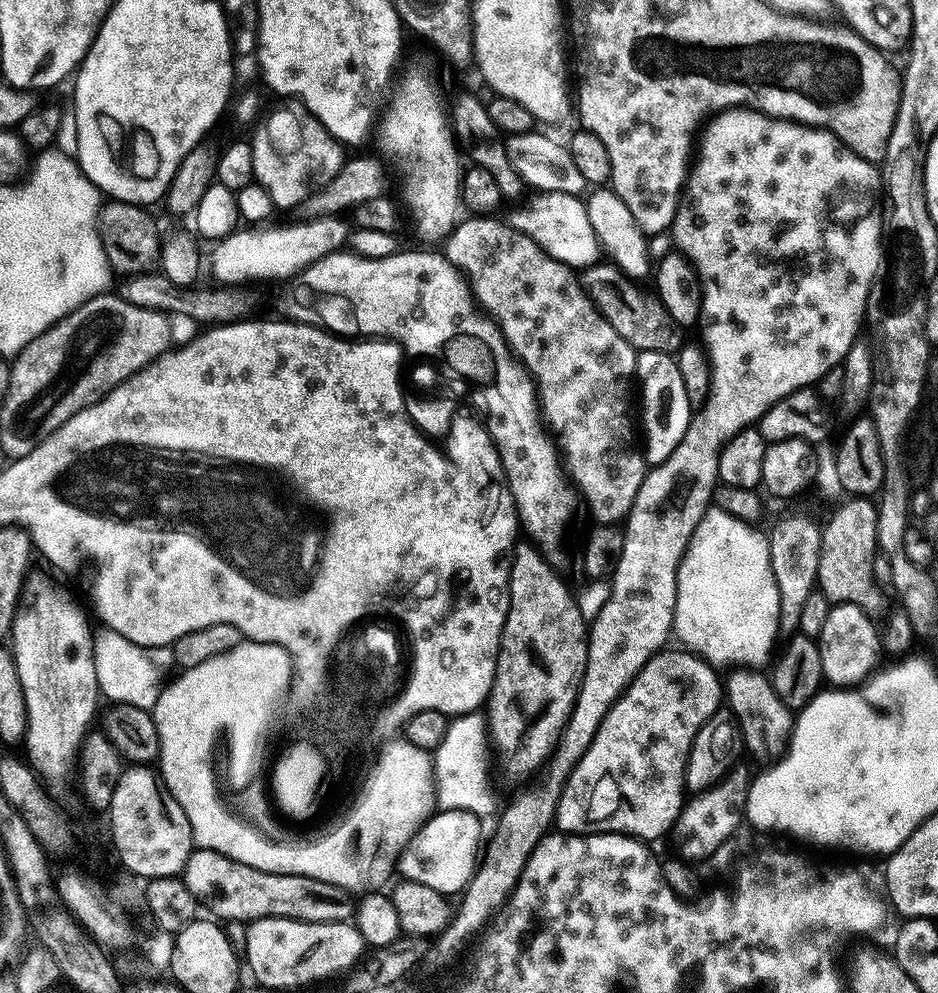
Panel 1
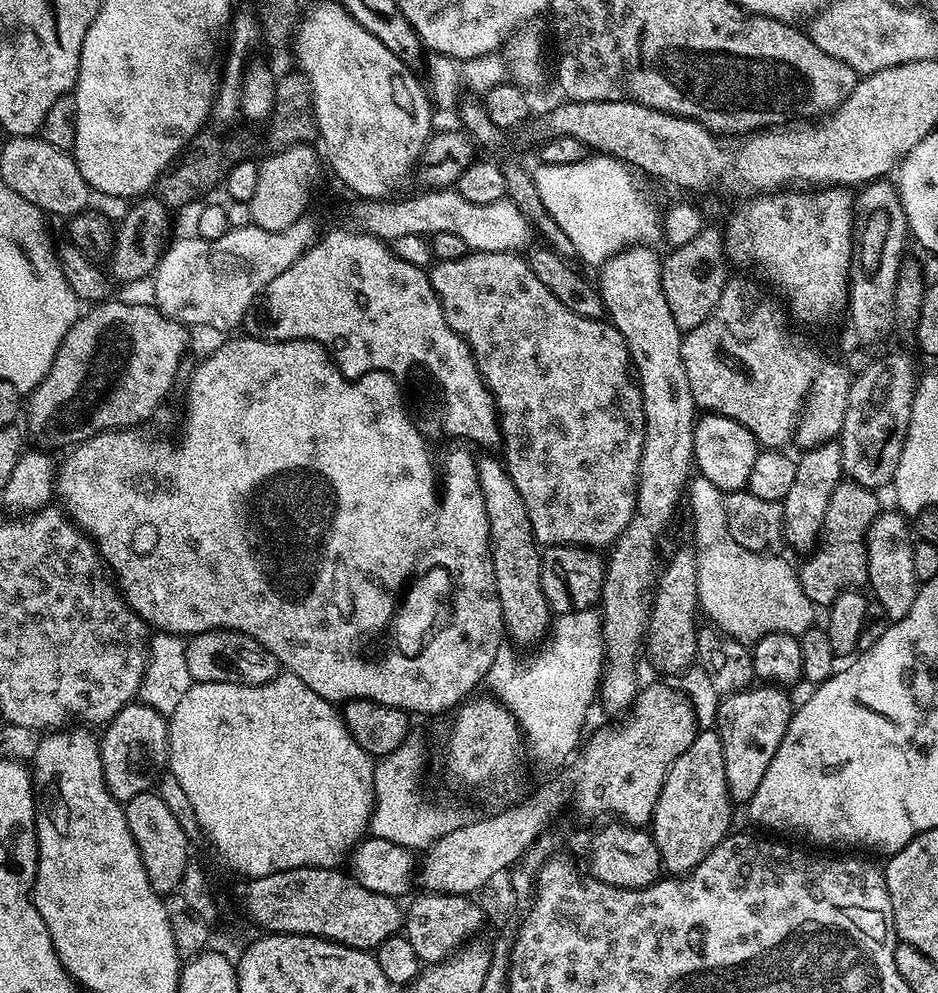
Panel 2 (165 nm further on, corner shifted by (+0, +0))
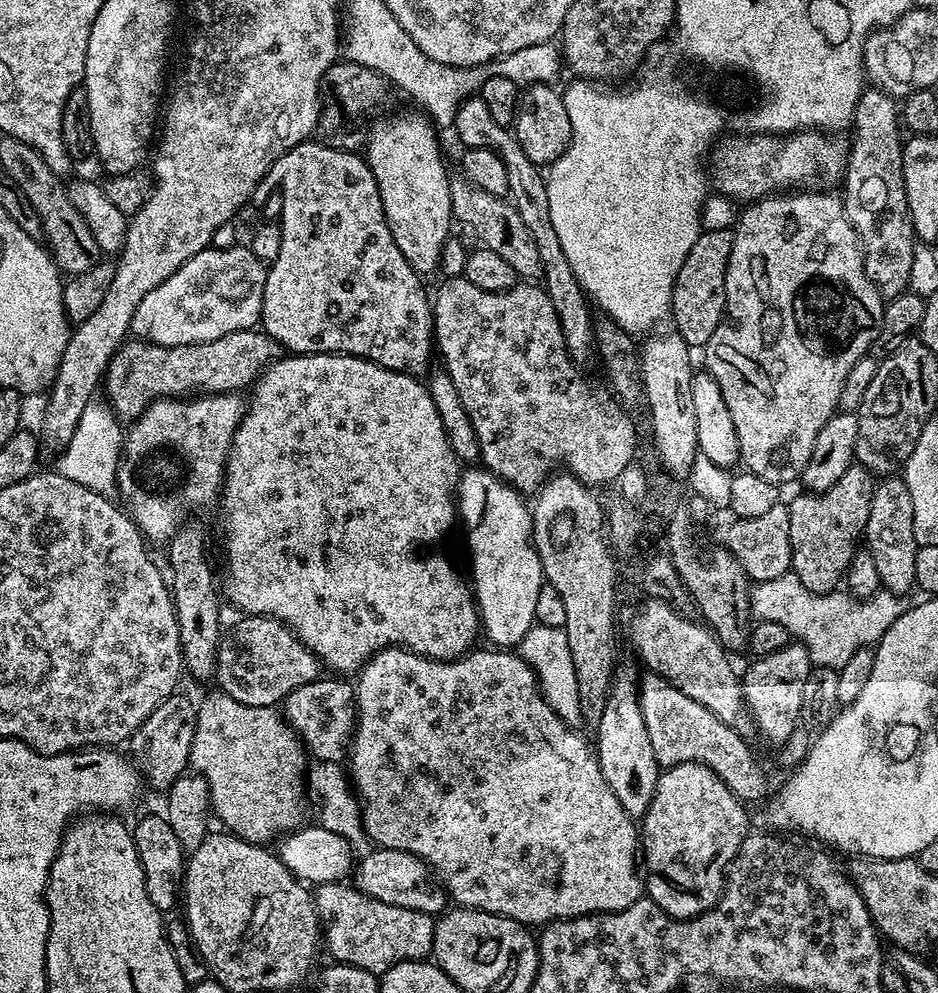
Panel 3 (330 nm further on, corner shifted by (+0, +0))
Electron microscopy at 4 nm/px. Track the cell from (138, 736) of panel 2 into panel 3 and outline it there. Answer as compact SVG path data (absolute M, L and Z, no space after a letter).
M180 695L167 696L146 718L146 722L138 726L130 741L139 771L146 780L148 775L149 782L161 790L169 789L180 776L185 775L189 767L190 746L194 742L197 705L191 704L186 697Z

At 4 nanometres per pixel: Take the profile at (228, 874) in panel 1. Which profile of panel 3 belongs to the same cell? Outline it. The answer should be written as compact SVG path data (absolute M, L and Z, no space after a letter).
M348 882L315 885L314 899L316 913L320 915L322 925L322 940L326 945L326 952L332 955L333 961L358 966L367 972L383 974L404 960L424 960L431 953L436 925L429 913L406 910L402 906L390 906L386 902L378 902L378 898L370 898L362 894Z

